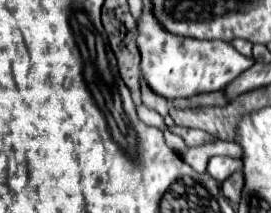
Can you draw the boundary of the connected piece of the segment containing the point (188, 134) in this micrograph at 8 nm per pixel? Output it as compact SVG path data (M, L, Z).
M171 126L167 130L171 130L173 134L179 134L187 142L187 146L199 146L207 140L215 140L211 134L205 134L203 130L193 130L193 128L183 128L183 126Z

